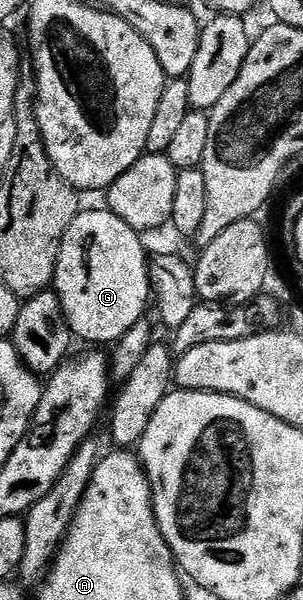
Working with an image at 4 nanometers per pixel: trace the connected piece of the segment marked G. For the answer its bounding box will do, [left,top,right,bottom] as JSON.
[54,207,152,346]

